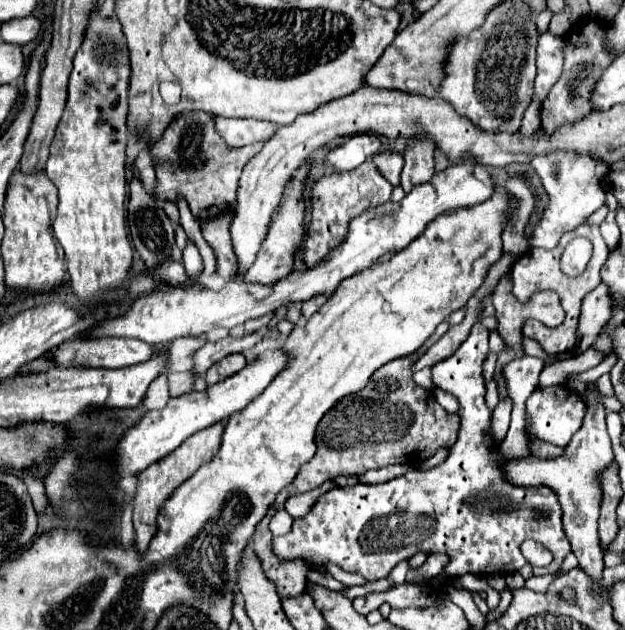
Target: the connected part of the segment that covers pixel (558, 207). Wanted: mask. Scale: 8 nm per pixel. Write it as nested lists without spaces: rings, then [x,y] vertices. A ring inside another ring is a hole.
[[[549,154],[547,158],[535,158],[531,166],[537,170],[543,186],[547,188],[549,204],[543,210],[541,220],[535,224],[533,234],[529,236],[531,248],[555,248],[563,232],[575,230],[581,226],[597,208],[605,202],[605,188],[603,176],[609,170],[607,164],[591,160],[591,156],[577,156],[577,154]]]

